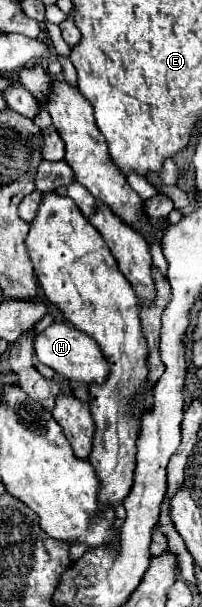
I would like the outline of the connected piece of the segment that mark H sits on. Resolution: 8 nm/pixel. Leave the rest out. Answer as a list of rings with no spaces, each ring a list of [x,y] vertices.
[[[61,320],[53,322],[47,330],[35,336],[35,354],[43,364],[47,364],[57,374],[63,374],[69,380],[81,380],[85,384],[105,382],[109,374],[109,364],[105,362],[99,346],[87,334],[81,334],[77,328]]]

